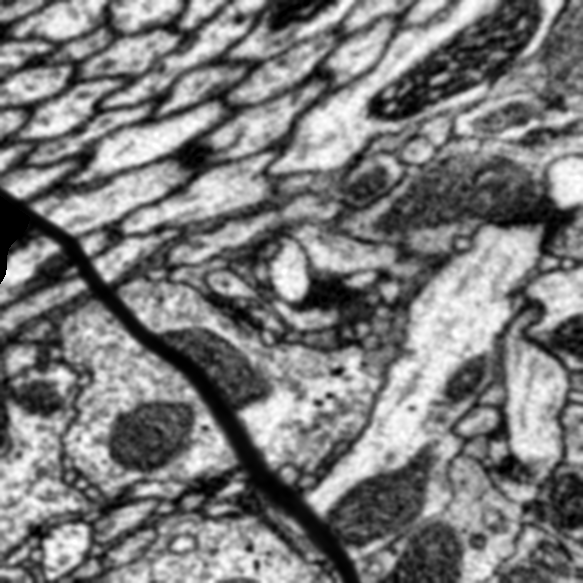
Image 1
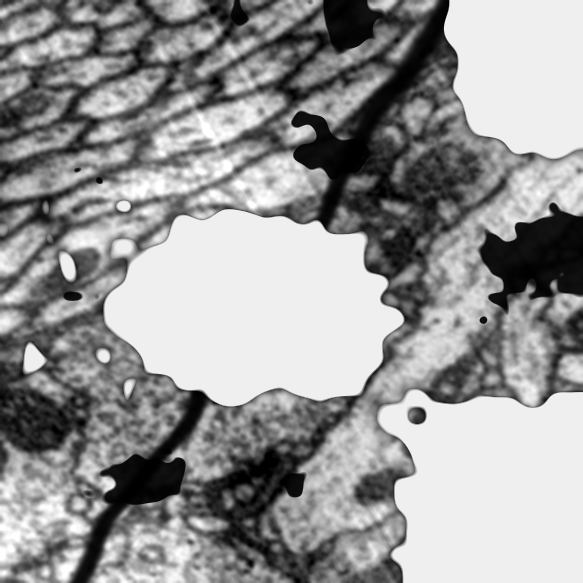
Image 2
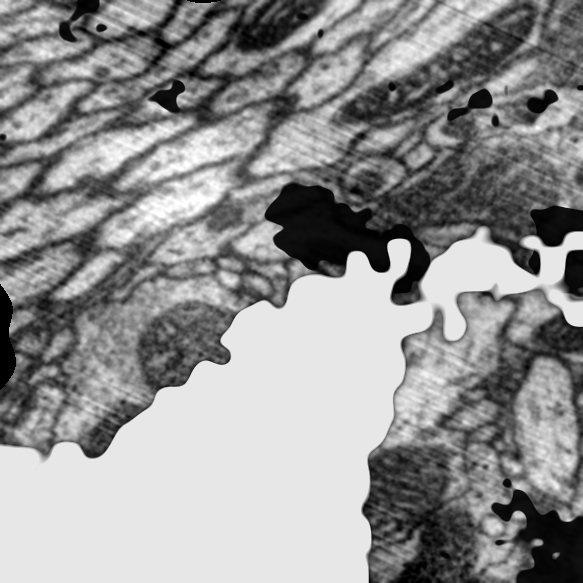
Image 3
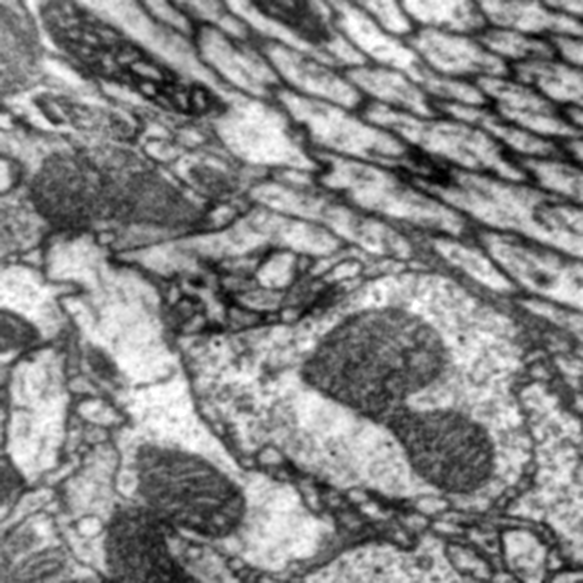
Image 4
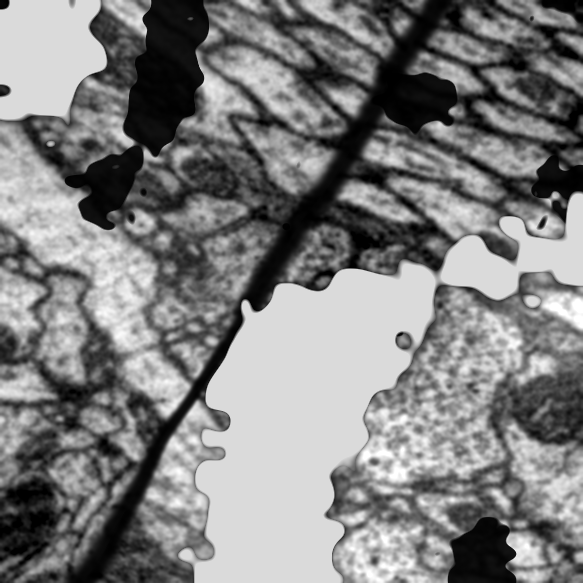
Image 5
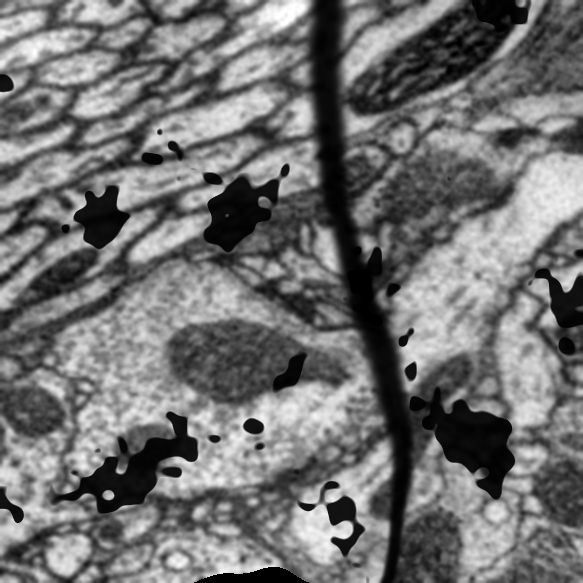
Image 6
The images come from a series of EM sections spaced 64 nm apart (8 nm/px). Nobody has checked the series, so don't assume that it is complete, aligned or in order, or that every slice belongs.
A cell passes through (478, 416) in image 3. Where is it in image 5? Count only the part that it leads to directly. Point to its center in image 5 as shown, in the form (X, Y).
(100, 421)

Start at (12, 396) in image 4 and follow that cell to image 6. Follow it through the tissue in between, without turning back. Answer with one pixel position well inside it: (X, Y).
(532, 373)

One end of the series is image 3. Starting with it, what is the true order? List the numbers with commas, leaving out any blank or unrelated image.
3, 4, 1, 6, 2, 5

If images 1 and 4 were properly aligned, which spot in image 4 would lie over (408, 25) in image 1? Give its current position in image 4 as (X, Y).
(169, 20)

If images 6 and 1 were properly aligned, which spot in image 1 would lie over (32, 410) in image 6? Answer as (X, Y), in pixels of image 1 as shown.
(36, 399)

